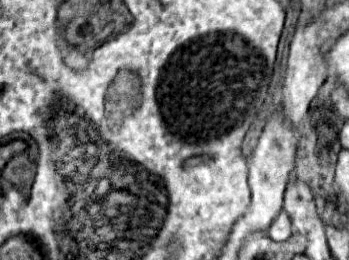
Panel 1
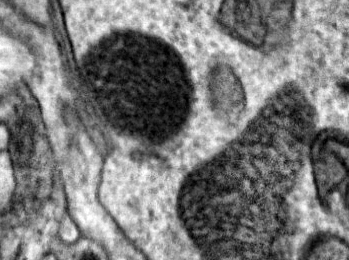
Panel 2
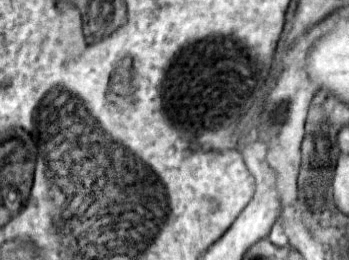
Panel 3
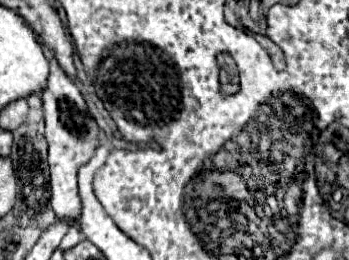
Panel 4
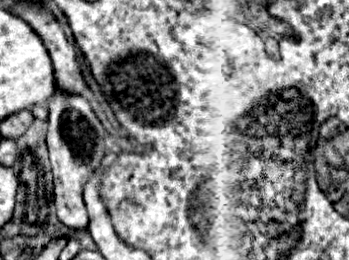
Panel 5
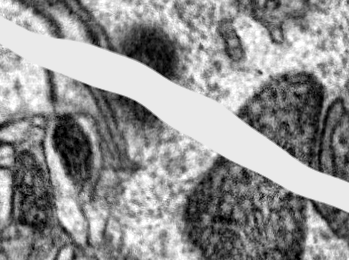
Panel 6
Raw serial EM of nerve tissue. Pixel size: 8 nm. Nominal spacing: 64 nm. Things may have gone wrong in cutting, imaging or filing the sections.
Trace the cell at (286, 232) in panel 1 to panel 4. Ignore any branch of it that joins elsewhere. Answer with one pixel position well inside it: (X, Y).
(73, 239)

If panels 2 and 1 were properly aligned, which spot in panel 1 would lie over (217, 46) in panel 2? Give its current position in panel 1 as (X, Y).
(131, 46)

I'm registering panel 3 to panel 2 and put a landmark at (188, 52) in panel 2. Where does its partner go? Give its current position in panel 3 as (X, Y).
(160, 52)

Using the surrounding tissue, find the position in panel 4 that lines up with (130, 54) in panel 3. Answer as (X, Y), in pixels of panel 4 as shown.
(218, 54)

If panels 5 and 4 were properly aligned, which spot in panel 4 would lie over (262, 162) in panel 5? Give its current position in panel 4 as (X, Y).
(263, 167)

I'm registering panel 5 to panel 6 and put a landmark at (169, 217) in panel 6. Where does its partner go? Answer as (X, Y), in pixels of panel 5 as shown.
(176, 205)

